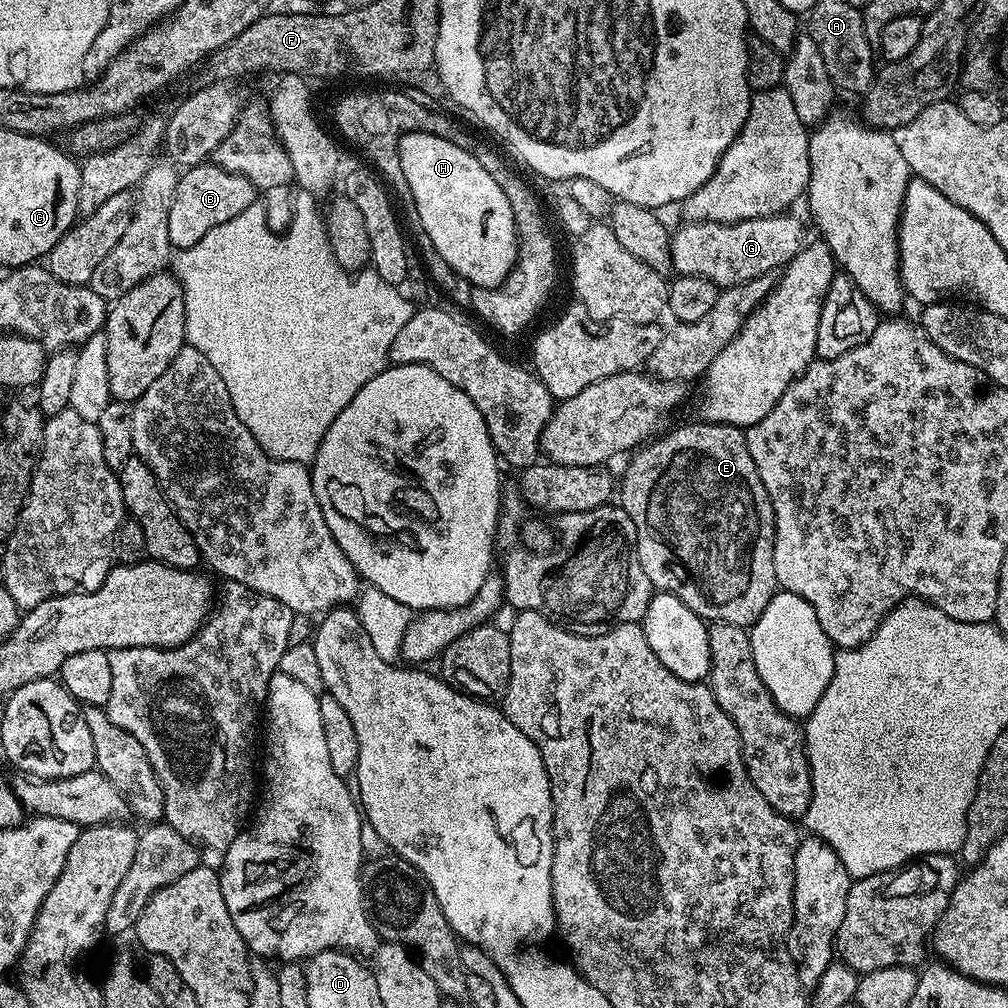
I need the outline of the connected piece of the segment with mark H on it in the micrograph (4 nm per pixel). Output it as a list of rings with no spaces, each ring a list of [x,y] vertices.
[[[407,132],[400,137],[400,161],[404,183],[407,191],[412,191],[412,204],[420,219],[418,227],[430,234],[434,250],[438,250],[450,267],[473,286],[499,288],[516,264],[518,237],[514,210],[510,210],[510,198],[506,198],[504,188],[494,182],[490,170],[486,170],[486,166],[482,166],[482,162],[478,162],[469,149],[454,146],[454,142],[429,132]]]

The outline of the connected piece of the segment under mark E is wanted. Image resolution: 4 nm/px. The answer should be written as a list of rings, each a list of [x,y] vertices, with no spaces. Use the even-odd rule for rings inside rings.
[[[699,423],[684,424],[681,428],[666,433],[661,440],[653,439],[639,450],[633,451],[628,461],[628,469],[618,484],[618,504],[626,514],[630,514],[630,522],[634,522],[638,562],[641,563],[642,570],[652,583],[653,589],[671,592],[673,596],[686,602],[686,606],[690,606],[690,610],[694,610],[706,622],[721,620],[739,628],[748,628],[755,624],[762,610],[766,610],[770,598],[778,591],[774,574],[774,538],[776,537],[774,510],[766,494],[766,486],[762,486],[762,478],[758,478],[758,466],[754,466],[754,458],[750,458],[750,450],[746,450],[744,432],[732,424]]]

